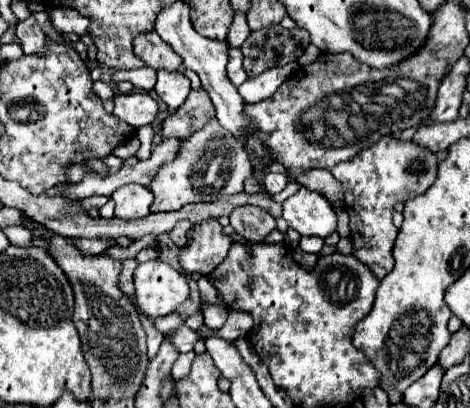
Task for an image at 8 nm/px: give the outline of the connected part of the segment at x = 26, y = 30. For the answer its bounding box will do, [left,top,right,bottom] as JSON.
[16,22,44,54]

